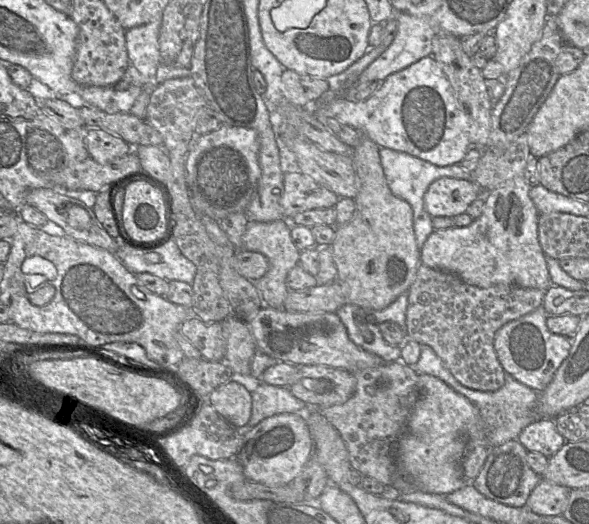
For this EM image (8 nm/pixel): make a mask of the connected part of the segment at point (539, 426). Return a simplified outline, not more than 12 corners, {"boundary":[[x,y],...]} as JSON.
{"boundary":[[552,418],[525,426],[517,440],[550,458],[566,442]]}

